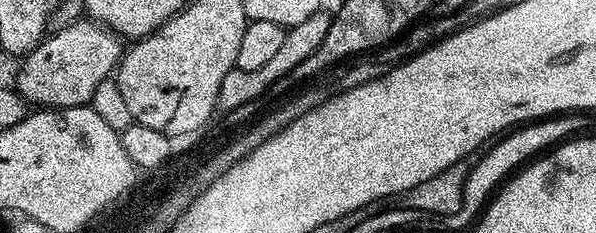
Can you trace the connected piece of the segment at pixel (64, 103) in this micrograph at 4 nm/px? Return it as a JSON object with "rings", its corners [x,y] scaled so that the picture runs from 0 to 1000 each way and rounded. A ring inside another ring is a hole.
{"rings":[[[136,77],[126,103],[104,120],[99,137],[86,133],[64,202],[55,206],[35,262],[37,296],[30,309],[27,386],[44,425],[45,451],[79,464],[134,464],[153,442],[164,395],[164,373],[178,343],[178,322],[196,296],[206,236],[206,176],[181,120],[159,103],[149,77]]]}

